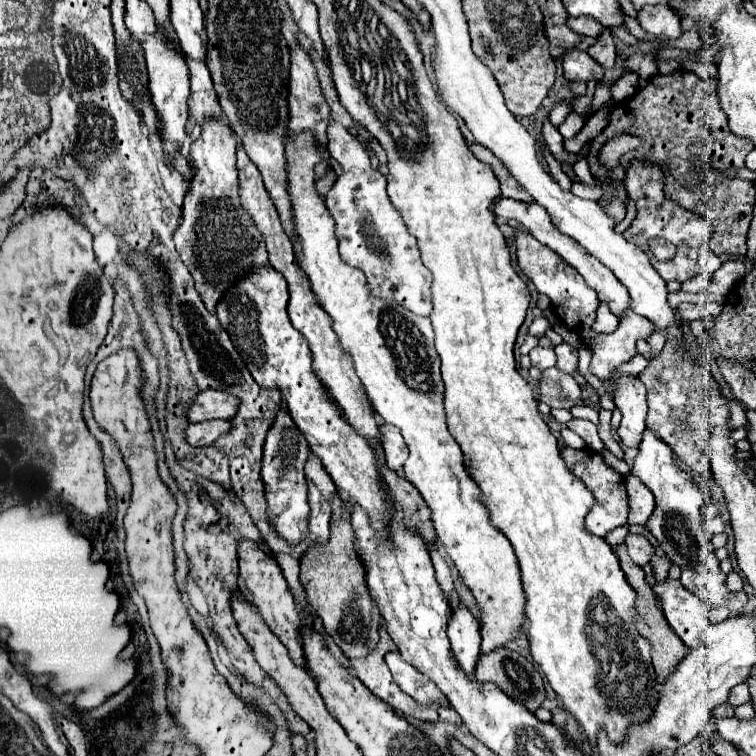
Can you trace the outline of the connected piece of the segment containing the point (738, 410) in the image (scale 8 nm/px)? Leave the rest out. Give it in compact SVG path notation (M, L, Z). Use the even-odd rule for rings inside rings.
M728 401L728 407L730 407L730 421L732 421L732 429L738 429L746 423L746 415L744 415L744 409L740 405L736 405L734 401Z

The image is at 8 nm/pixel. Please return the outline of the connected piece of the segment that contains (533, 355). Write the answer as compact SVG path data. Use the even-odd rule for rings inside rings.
M536 347L530 351L530 359L532 359L532 365L538 367L540 371L544 369L550 369L556 365L556 353L554 349L544 349L544 347Z

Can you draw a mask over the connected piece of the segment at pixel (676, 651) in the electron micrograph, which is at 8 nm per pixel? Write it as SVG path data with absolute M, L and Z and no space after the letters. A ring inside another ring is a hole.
M624 543L614 545L612 551L616 553L616 557L618 557L618 561L620 561L620 567L622 567L624 575L626 575L626 581L630 581L632 589L636 591L636 627L638 627L638 631L646 637L646 641L652 645L652 663L654 663L654 669L656 669L656 673L662 673L664 677L668 677L668 675L674 671L676 663L686 655L686 645L680 641L680 637L678 637L676 633L672 633L672 629L670 629L666 617L662 615L660 607L658 607L656 601L654 601L654 591L652 591L652 587L644 581L644 571L642 571L642 567L638 567L638 565L626 555Z

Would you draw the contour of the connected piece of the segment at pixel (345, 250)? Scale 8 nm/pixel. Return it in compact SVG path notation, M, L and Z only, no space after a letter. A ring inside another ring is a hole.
M338 121L328 123L328 153L340 163L342 175L326 195L326 207L336 221L340 255L352 267L366 273L376 297L390 297L416 315L432 313L432 273L420 261L418 241L408 233L400 211L386 195L386 177L372 169L368 149Z

